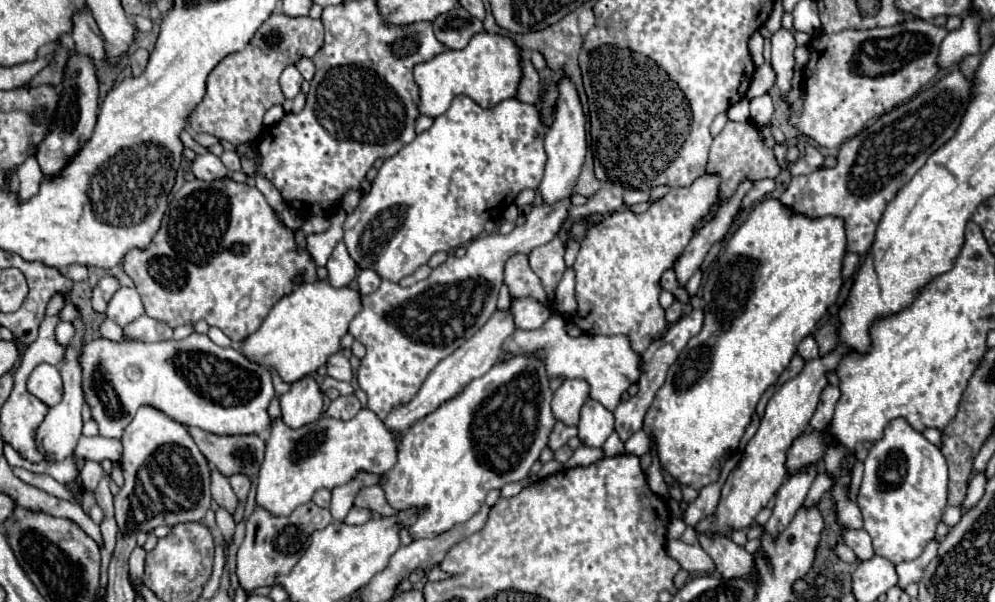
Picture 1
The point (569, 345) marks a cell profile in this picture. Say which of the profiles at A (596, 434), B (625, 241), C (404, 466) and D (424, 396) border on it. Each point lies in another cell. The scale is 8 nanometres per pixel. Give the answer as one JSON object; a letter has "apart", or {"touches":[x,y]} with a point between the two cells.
{"A":{"touches":[601,404]},"B":{"touches":[617,335]},"C":{"touches":[530,354]},"D":{"touches":[505,340]}}

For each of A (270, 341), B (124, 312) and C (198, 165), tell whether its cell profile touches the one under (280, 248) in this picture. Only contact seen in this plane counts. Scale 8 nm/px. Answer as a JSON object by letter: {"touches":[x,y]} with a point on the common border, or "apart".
{"A":{"touches":[268,313]},"B":{"touches":[141,300]},"C":{"touches":[211,180]}}

